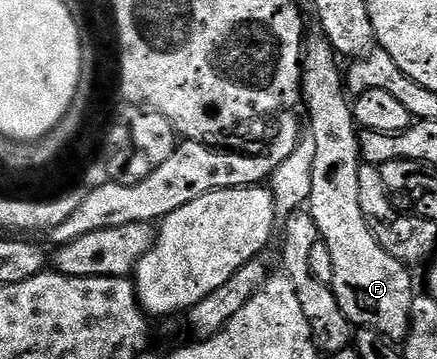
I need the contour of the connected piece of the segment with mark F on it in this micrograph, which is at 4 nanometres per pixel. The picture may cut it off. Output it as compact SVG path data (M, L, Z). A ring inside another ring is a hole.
M315 35L314 38L305 42L302 50L302 96L301 100L306 101L306 109L310 112L310 121L308 121L308 128L312 131L313 138L316 139L316 156L314 156L312 166L312 191L310 192L310 199L308 202L308 212L310 217L316 223L318 228L318 235L321 241L328 247L328 252L332 255L332 283L330 288L334 290L336 295L336 303L340 303L340 311L344 311L344 315L350 320L351 325L361 327L363 329L371 329L380 335L384 335L387 341L391 343L405 342L408 331L410 330L410 312L412 311L412 303L416 296L414 290L414 281L410 278L411 270L404 263L400 263L400 259L396 259L392 255L388 255L388 251L376 239L376 235L372 235L372 231L366 222L364 211L360 211L360 167L364 164L358 151L358 135L359 127L354 122L354 111L352 108L351 98L348 96L348 90L344 84L344 73L340 68L339 58L334 52L334 48L326 41L326 38L321 35Z

